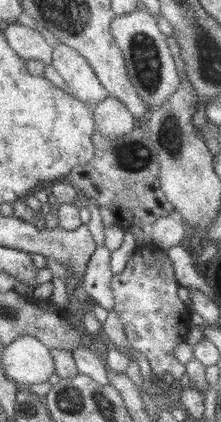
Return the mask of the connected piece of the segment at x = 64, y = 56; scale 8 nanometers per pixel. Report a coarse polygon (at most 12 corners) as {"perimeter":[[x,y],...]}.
{"perimeter":[[57,43],[52,65],[75,98],[91,106],[109,96],[74,48]]}

